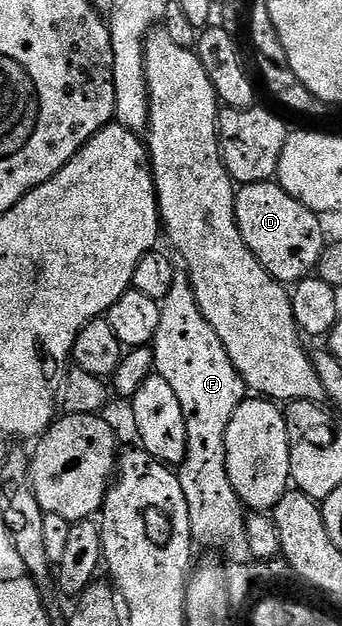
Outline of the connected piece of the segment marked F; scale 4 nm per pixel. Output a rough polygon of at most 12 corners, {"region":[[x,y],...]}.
{"region":[[186,272],[161,302],[154,372],[185,411],[192,540],[253,559],[225,431],[248,396]]}

